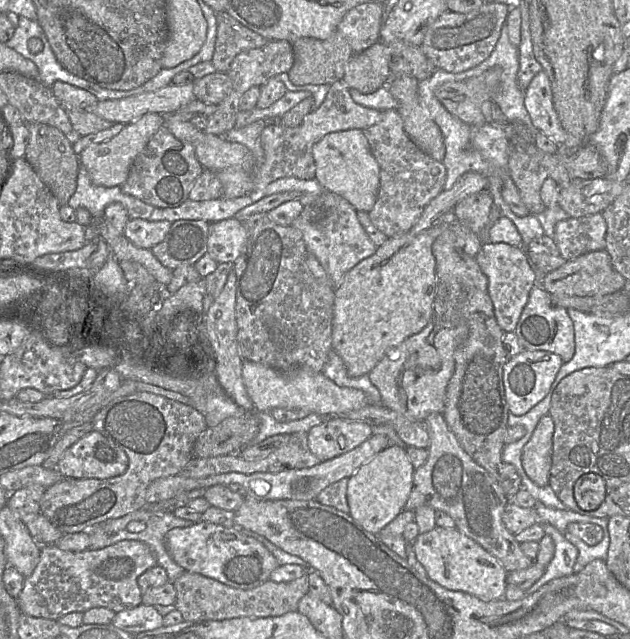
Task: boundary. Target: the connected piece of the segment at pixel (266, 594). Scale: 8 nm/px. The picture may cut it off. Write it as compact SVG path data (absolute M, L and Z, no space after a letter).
M185 571L173 585L176 589L175 609L185 621L219 621L238 617L278 617L297 611L299 601L309 591L308 576L289 582L268 580L252 589L239 589L225 585L215 579L198 573Z

